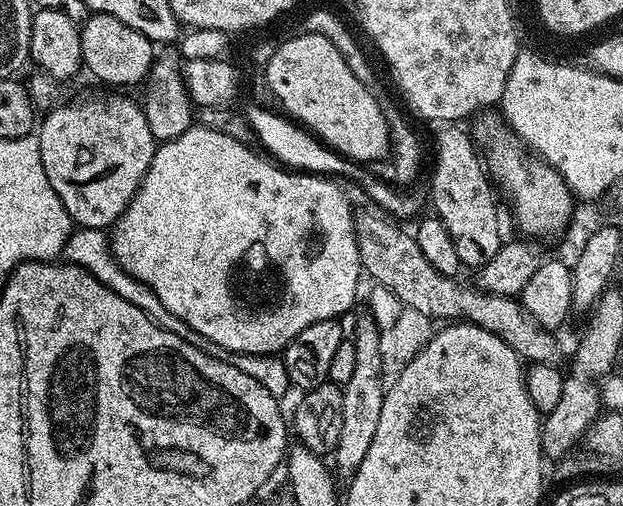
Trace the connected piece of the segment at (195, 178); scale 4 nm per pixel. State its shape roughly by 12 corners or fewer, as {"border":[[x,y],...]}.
{"border":[[194,124],[114,260],[235,354],[340,319],[336,181]]}

